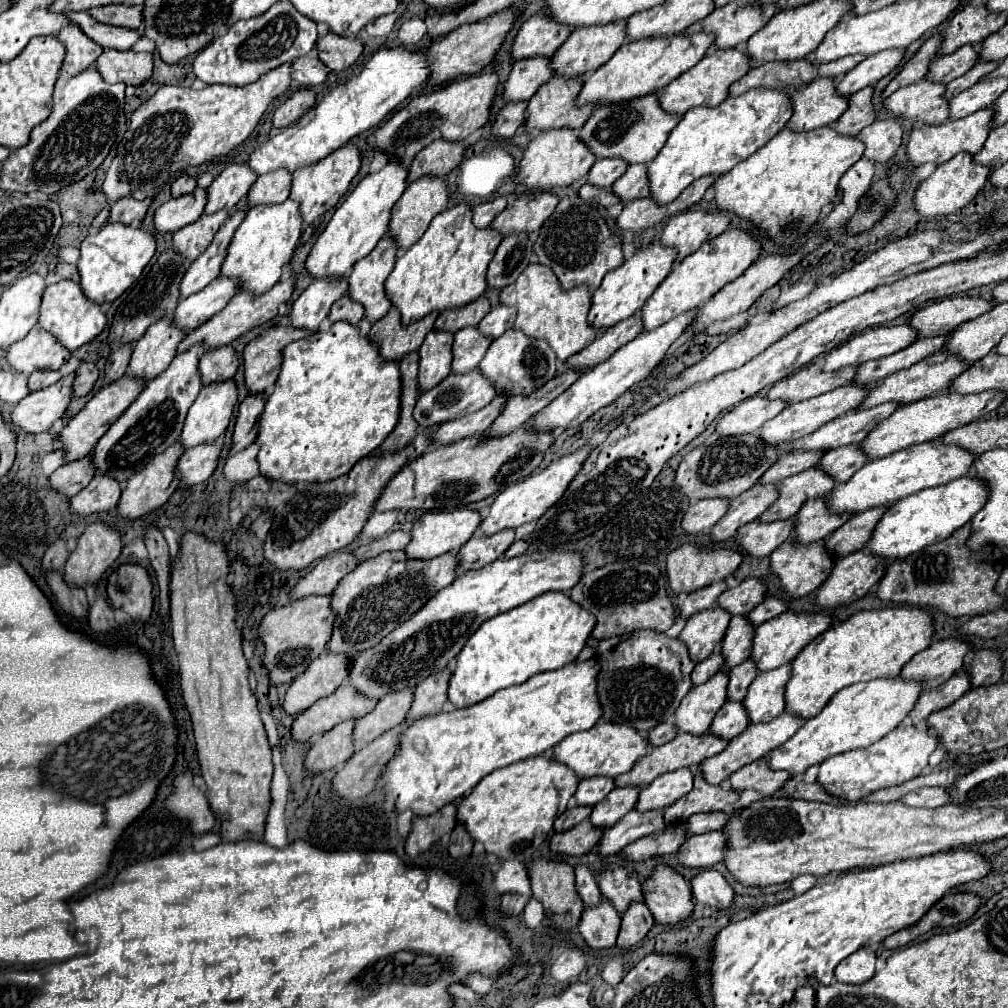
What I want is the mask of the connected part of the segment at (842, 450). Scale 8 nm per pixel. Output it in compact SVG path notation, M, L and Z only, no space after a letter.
M847 444L825 452L823 460L817 466L823 468L827 474L831 474L837 480L837 484L845 484L867 462L869 458L867 454L863 454L859 444Z

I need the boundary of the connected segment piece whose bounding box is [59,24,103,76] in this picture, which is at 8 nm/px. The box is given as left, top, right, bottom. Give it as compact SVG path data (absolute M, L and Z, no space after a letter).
M65 26L65 30L61 30L59 34L59 42L65 46L67 56L65 56L65 66L61 66L63 72L67 72L69 76L77 76L79 72L87 70L103 52L103 48L99 44L95 44L93 40L89 40L79 26Z

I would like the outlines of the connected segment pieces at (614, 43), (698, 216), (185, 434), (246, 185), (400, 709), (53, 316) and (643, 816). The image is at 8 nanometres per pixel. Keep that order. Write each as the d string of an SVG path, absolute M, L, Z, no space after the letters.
M615 20L611 24L587 26L587 28L575 30L567 38L567 42L563 42L563 46L553 56L553 62L551 64L553 64L555 76L569 76L571 78L571 76L579 76L579 74L587 74L587 72L597 70L625 42L625 36L627 36L627 20Z
M687 210L673 216L661 236L661 242L677 248L677 262L695 252L703 242L721 234L731 222L731 214L723 210Z
M233 378L203 386L197 400L193 402L193 408L187 414L181 432L181 442L185 448L217 440L231 422L237 396L237 384Z
M231 164L227 166L209 186L209 202L205 206L205 214L213 214L217 210L231 210L243 196L249 192L251 184L257 180L257 174L249 168L249 164Z
M405 688L399 692L391 692L383 696L373 712L363 716L355 726L355 744L363 746L383 732L399 726L411 708L413 702L413 688Z
M61 280L57 284L49 284L45 294L43 294L43 304L41 304L41 316L39 316L39 328L55 334L59 338L59 342L67 348L67 350L77 350L79 346L87 344L89 340L93 340L95 336L99 336L103 332L103 328L107 326L107 316L101 310L99 304L91 302L85 294L79 282L73 280Z
M631 810L627 816L623 816L617 824L605 830L601 842L599 842L599 854L615 854L623 850L627 844L635 842L637 838L643 838L655 830L663 830L663 812L651 810L651 812L637 812Z

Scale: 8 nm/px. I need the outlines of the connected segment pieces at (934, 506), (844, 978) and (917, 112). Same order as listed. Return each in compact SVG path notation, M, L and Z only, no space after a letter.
M971 474L935 488L925 488L921 492L915 492L895 502L883 514L865 550L873 552L875 556L883 556L887 560L905 558L913 552L923 550L925 546L931 546L931 544L937 544L939 540L949 538L957 528L965 526L975 516L975 512L979 512L985 506L987 498L989 498L987 484L983 484L983 480Z
M861 948L859 952L855 952L855 956L849 956L847 960L843 960L843 964L839 964L839 968L835 968L835 978L847 984L863 984L873 974L875 952L871 952L869 948Z
M921 80L911 86L899 88L885 100L885 108L903 120L921 124L941 124L949 120L949 100L943 96L945 84Z

